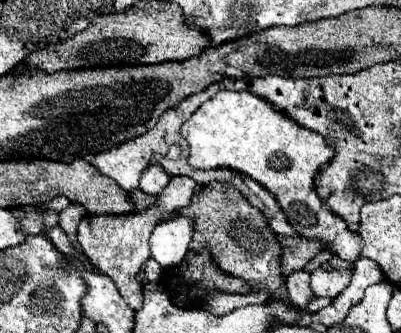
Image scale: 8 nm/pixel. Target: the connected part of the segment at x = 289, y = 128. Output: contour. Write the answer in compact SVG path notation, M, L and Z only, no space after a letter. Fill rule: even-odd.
M220 90L214 98L206 100L190 120L186 120L180 134L190 144L188 164L192 168L212 170L226 166L250 176L276 196L286 220L300 236L324 242L324 248L334 250L334 254L346 262L354 262L360 257L360 236L350 232L342 218L326 212L314 190L318 168L334 156L334 148L330 148L322 134L296 124L260 96L230 90Z

